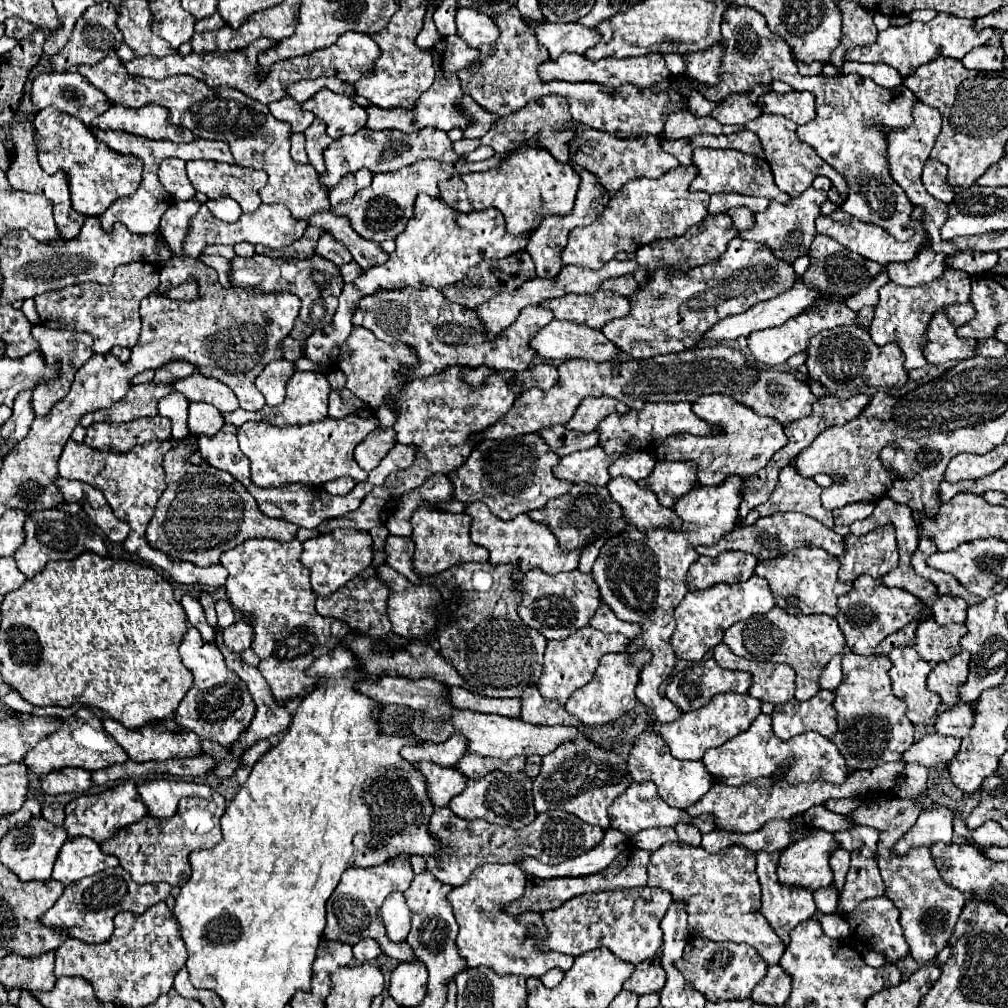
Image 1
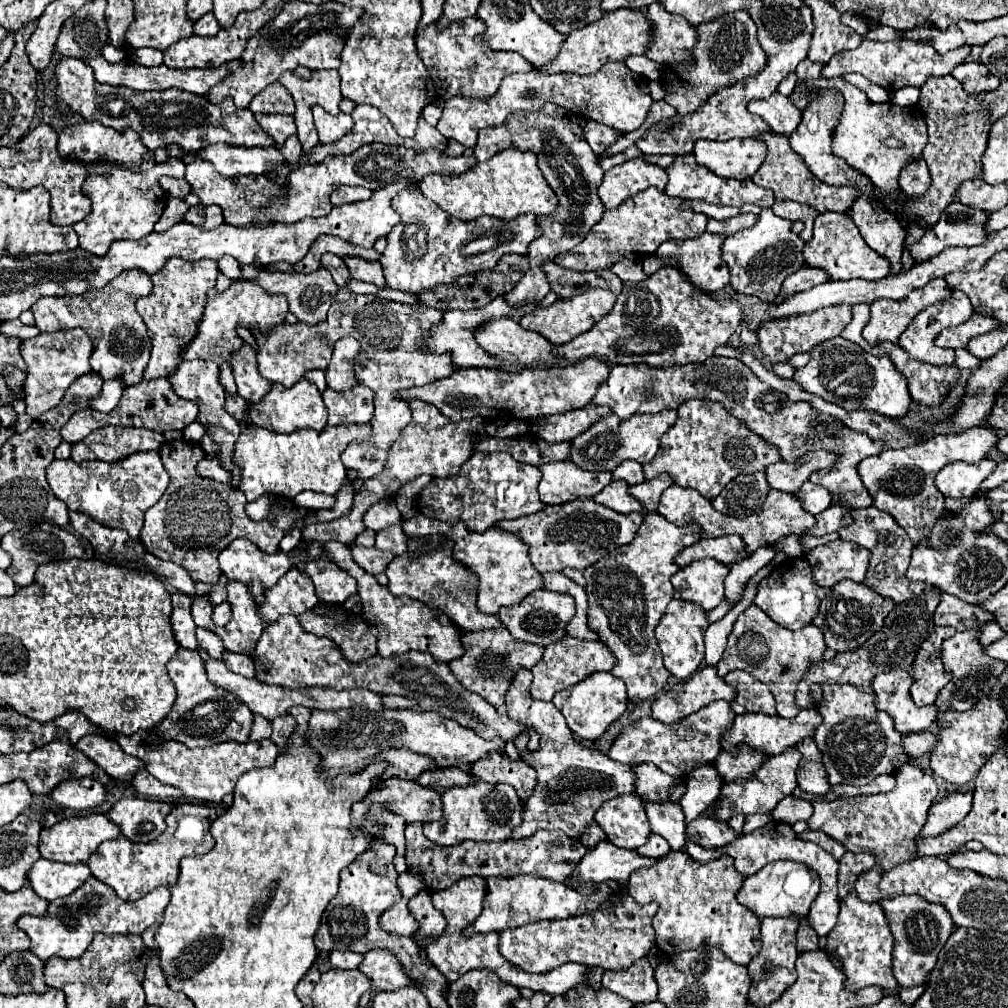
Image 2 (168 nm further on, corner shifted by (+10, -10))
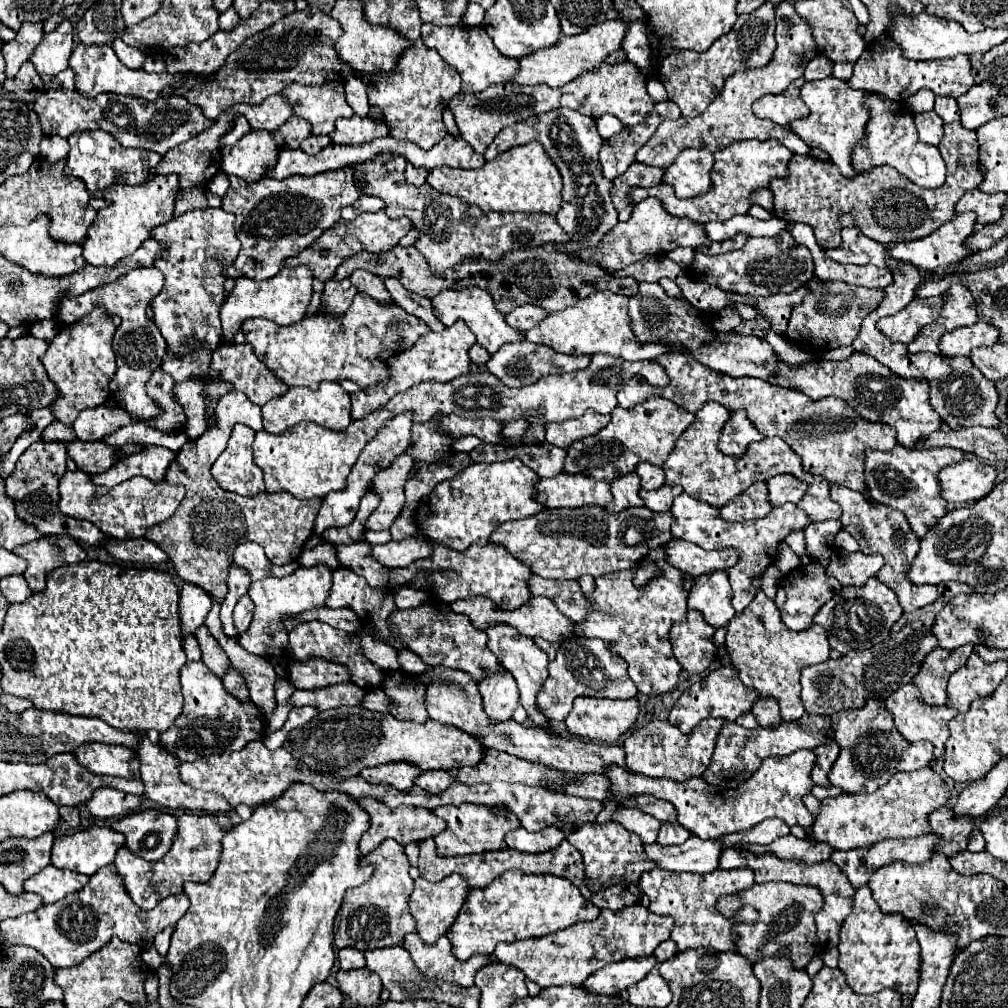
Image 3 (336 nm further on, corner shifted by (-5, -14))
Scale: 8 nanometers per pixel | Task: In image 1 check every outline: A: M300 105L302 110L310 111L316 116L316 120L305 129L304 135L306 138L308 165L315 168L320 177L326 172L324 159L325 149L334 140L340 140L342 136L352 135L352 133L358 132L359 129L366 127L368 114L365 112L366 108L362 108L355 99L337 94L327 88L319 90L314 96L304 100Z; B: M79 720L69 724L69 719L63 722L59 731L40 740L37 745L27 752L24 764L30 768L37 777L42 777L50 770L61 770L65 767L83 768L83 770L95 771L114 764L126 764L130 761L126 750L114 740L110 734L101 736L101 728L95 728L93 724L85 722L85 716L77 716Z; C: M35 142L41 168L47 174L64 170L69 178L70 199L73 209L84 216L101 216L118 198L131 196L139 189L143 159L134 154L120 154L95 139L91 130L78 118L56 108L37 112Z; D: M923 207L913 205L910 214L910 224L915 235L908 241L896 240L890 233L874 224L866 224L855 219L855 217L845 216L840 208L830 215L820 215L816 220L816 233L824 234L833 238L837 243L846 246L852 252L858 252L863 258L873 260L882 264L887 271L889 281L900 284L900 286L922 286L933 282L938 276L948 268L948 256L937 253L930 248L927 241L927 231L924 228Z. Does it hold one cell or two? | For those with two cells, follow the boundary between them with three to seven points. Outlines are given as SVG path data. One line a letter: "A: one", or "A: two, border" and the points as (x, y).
A: two, border (316, 118), (318, 117), (323, 122), (326, 133), (333, 140)
B: one
C: one
D: two, border (929, 247), (922, 248), (909, 260), (889, 261), (884, 267)

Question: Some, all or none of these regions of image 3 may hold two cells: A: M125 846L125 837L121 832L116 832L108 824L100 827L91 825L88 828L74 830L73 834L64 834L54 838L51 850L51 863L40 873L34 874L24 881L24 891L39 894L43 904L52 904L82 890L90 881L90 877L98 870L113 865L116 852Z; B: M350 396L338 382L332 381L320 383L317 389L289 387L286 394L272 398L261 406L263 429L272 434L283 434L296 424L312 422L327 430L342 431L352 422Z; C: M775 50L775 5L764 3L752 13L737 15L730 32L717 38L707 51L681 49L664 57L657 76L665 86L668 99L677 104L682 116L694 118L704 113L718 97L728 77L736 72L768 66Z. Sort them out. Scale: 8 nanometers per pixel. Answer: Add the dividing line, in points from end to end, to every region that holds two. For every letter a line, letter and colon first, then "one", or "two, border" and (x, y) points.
A: two, border (51, 862), (57, 867), (84, 873), (89, 877)
B: one
C: one

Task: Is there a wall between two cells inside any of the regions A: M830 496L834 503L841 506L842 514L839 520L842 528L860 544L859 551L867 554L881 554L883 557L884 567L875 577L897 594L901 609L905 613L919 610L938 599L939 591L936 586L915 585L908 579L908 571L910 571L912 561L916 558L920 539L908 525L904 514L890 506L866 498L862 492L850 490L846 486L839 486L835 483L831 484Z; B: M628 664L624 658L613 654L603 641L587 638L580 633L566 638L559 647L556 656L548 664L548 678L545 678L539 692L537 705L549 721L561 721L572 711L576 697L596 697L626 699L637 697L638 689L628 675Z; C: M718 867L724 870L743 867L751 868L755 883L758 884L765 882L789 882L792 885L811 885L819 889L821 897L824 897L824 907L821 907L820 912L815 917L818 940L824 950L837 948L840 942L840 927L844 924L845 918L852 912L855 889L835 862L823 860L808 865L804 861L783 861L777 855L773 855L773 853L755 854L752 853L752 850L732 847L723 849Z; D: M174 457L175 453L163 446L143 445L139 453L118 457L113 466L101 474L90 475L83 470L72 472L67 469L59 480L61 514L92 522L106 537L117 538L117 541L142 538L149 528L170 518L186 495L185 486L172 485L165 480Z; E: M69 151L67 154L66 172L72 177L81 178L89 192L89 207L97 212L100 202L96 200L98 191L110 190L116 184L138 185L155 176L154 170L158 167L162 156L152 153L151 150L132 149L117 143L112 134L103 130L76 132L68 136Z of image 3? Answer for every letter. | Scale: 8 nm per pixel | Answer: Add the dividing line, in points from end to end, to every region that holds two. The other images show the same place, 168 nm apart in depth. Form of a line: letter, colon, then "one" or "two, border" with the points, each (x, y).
A: one
B: one
C: one
D: two, border (92, 475), (97, 484), (106, 487), (134, 475), (143, 475), (153, 481), (164, 479)
E: one

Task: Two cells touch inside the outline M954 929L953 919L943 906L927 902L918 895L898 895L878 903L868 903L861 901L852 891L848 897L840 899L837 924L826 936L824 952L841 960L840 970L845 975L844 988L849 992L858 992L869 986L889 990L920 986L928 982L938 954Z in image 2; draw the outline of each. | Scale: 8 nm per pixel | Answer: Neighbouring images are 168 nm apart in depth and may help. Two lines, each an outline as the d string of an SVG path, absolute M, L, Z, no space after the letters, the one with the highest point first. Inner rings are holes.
M854 891L840 899L837 924L826 936L824 952L841 960L841 973L845 975L844 988L858 992L869 986L893 990L898 988L893 977L892 953L894 938L883 908L878 903L863 902Z
M915 894L898 895L893 898L880 900L878 904L880 904L886 914L886 918L888 919L890 930L894 938L892 971L893 977L897 979L898 987L903 989L912 986L920 986L920 984L926 984L933 968L935 968L938 954L941 952L942 948L945 947L945 943L949 936L951 936L952 931L955 929L953 919L950 917L949 912L947 912L943 906L927 902Z

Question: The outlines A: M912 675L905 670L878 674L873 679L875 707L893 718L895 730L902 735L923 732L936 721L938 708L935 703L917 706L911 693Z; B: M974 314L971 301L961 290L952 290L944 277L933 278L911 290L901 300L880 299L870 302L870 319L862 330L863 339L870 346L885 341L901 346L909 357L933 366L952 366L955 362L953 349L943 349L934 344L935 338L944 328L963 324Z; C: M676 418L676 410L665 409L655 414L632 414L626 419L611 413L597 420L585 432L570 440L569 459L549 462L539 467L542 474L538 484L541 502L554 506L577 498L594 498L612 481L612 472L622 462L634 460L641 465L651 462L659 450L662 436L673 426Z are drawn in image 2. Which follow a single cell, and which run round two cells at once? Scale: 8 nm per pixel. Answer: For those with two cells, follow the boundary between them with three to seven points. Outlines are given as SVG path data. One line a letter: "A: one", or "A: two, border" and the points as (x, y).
A: one
B: two, border (952, 290), (946, 298), (926, 306), (905, 327), (898, 337), (898, 344)
C: two, border (567, 460), (570, 460), (582, 469), (596, 470), (598, 472), (605, 470), (611, 473)

